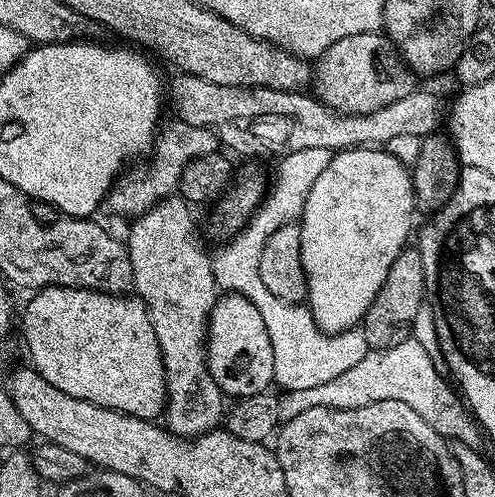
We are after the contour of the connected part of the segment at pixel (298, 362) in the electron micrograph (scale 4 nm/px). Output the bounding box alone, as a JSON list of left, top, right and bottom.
[211,150,365,392]

